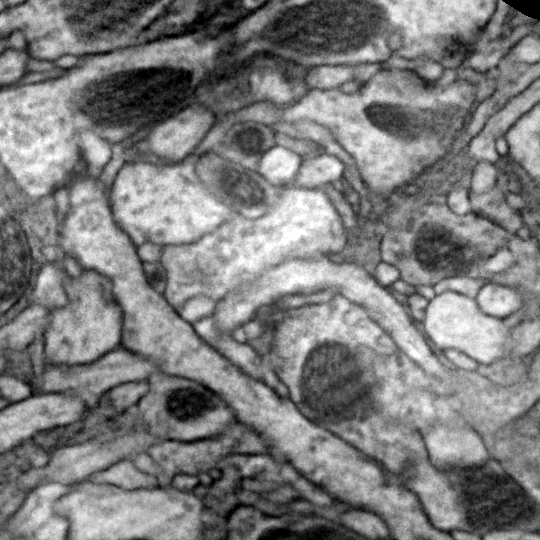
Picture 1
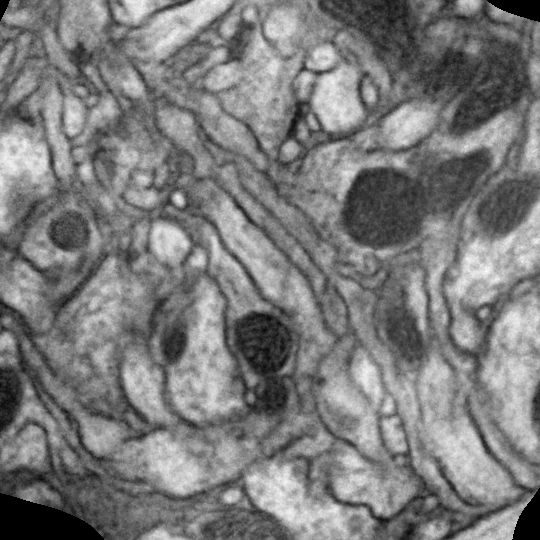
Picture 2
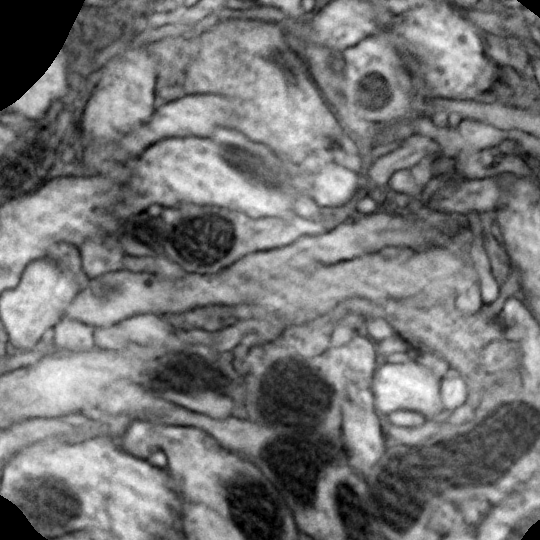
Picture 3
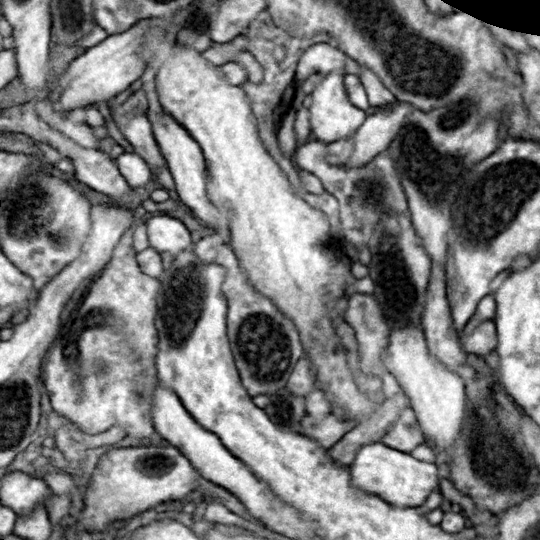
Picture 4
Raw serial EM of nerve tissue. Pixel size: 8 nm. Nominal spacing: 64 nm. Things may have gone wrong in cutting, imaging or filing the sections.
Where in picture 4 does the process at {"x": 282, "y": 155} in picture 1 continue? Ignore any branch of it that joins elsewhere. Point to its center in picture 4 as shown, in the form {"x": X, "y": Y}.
{"x": 167, "y": 234}

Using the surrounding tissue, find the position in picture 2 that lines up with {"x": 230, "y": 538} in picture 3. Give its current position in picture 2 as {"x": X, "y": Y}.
{"x": 537, "y": 223}

